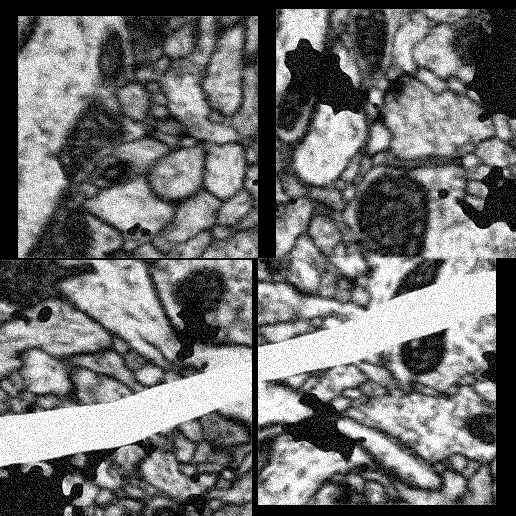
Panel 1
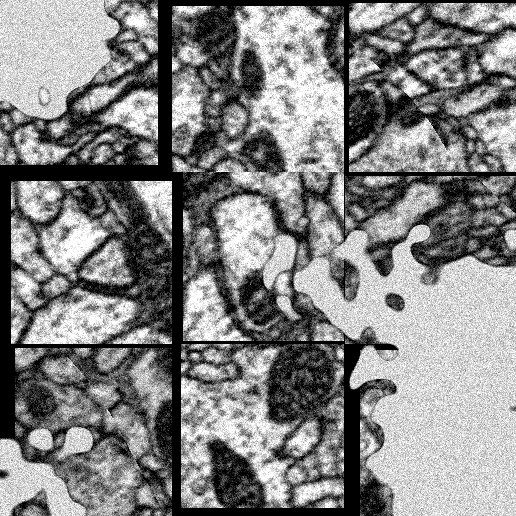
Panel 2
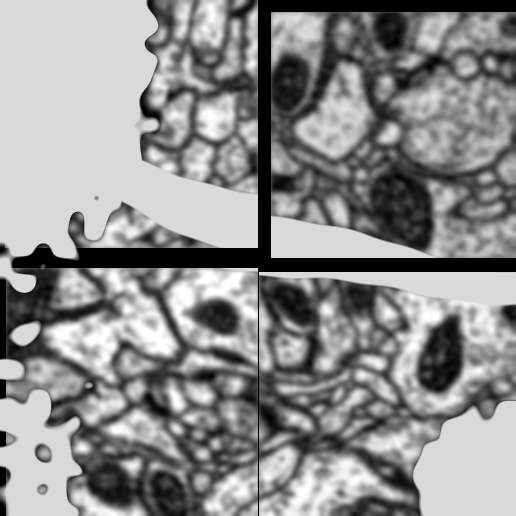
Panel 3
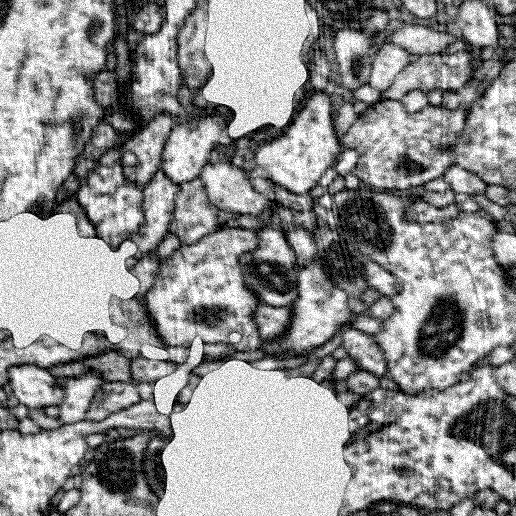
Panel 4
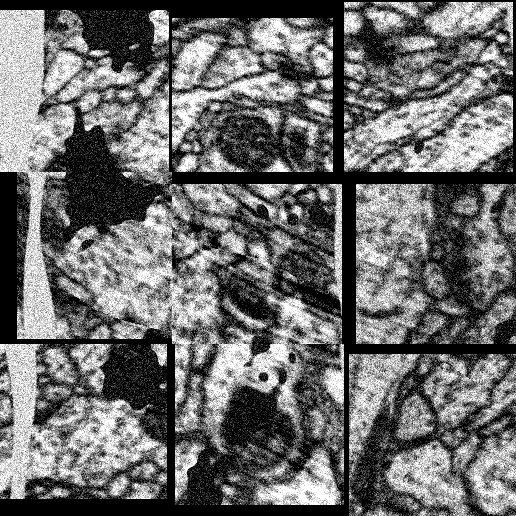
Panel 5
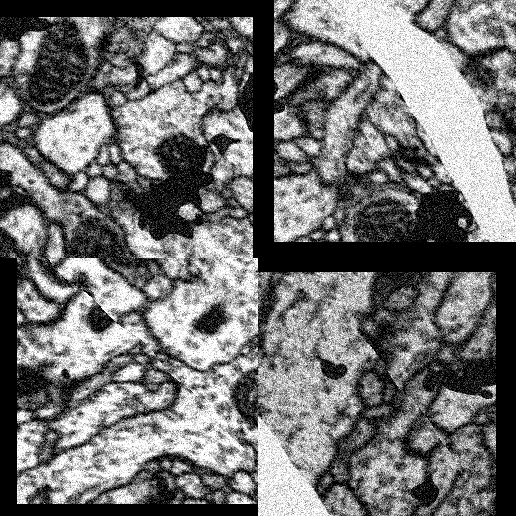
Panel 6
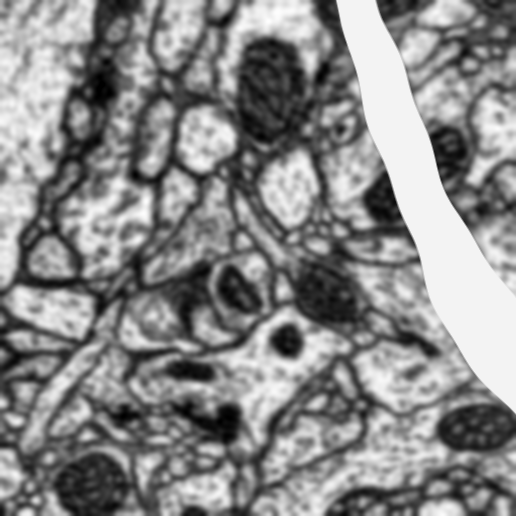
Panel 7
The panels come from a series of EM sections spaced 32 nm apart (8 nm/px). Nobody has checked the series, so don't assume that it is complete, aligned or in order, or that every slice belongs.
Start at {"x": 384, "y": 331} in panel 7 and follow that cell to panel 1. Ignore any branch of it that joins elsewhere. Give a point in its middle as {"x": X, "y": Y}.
{"x": 347, "y": 261}

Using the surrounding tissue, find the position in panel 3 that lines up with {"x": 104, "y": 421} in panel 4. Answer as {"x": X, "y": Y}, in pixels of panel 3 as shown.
{"x": 92, "y": 428}

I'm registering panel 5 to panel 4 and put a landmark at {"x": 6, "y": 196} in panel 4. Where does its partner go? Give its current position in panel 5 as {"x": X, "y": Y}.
{"x": 357, "y": 402}

